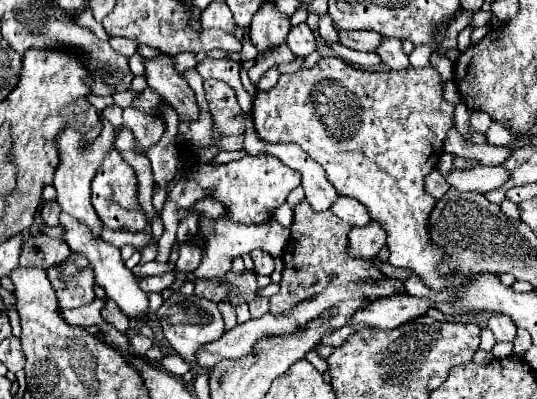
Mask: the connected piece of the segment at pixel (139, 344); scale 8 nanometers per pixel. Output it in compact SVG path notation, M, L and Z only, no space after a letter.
M137 333L137 335L131 337L131 349L133 349L137 355L141 355L141 357L145 355L147 349L151 349L151 345L153 345L153 341L147 339L147 337L141 335L141 333Z

